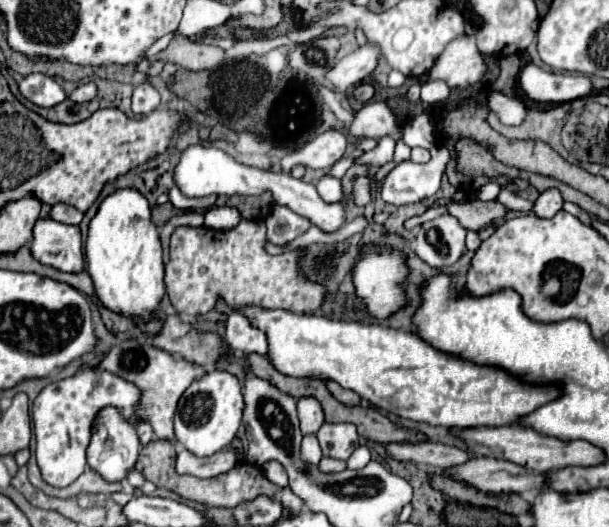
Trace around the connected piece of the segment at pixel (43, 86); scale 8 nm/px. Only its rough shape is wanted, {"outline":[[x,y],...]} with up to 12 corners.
{"outline":[[30,74],[20,92],[36,106],[66,100],[60,84],[44,74]]}

